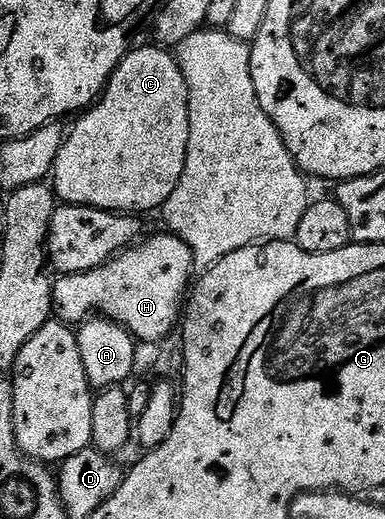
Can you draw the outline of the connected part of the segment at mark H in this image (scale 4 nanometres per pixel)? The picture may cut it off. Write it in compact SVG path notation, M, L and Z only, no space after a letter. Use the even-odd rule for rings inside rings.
M161 232L162 234L154 234L150 239L147 237L145 240L139 241L137 244L131 245L129 248L122 251L122 253L117 254L110 261L105 262L102 266L97 266L92 268L88 272L80 272L79 274L63 274L61 277L54 282L54 309L56 311L57 317L61 321L67 324L81 324L86 321L87 318L91 317L95 312L100 312L101 317L110 318L113 322L119 322L119 324L124 327L125 330L130 331L134 335L138 342L160 342L171 337L170 334L174 330L174 325L179 325L180 319L184 314L184 303L188 298L188 291L192 286L192 277L195 273L194 269L194 253L192 248L184 241L183 238L178 237L177 234L171 232Z

